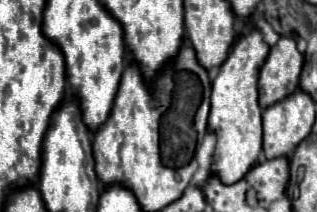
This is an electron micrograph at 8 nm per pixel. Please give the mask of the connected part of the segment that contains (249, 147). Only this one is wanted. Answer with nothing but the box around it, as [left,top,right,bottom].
[209,28,269,184]

